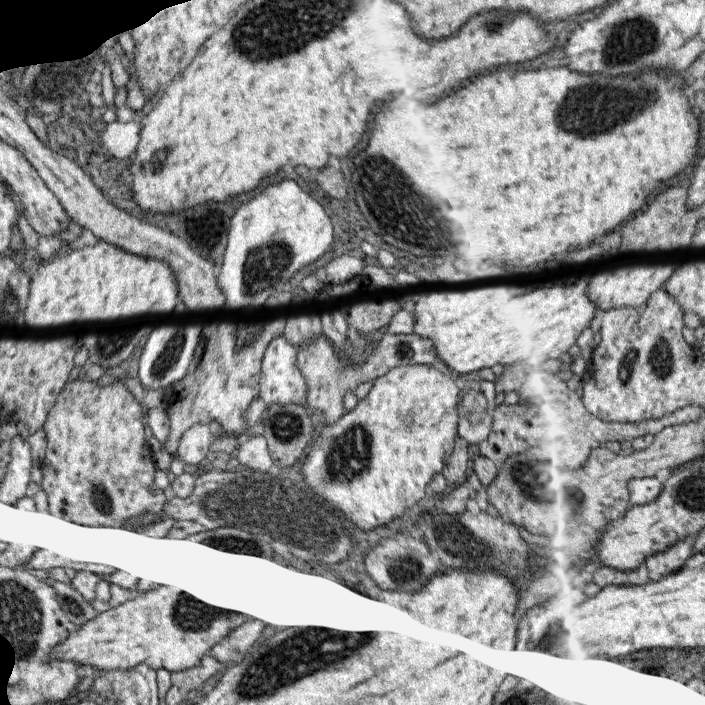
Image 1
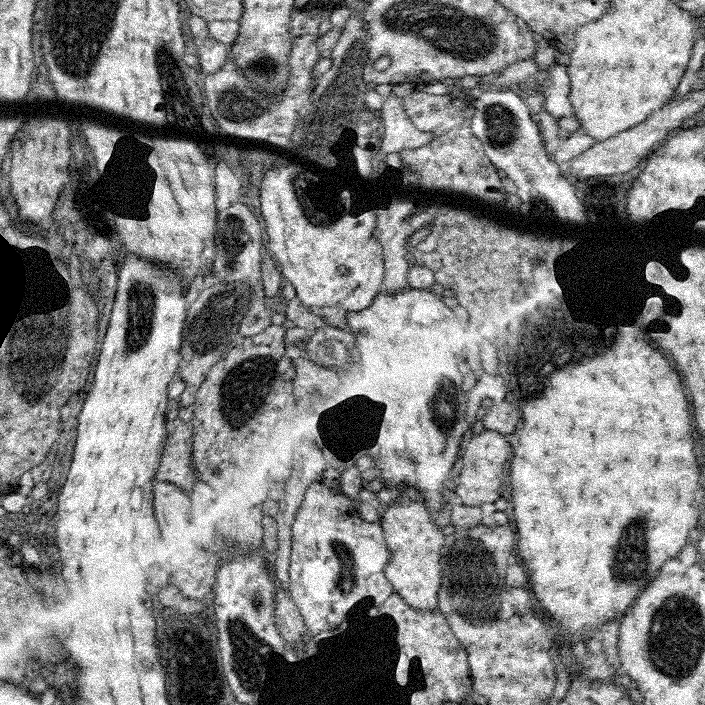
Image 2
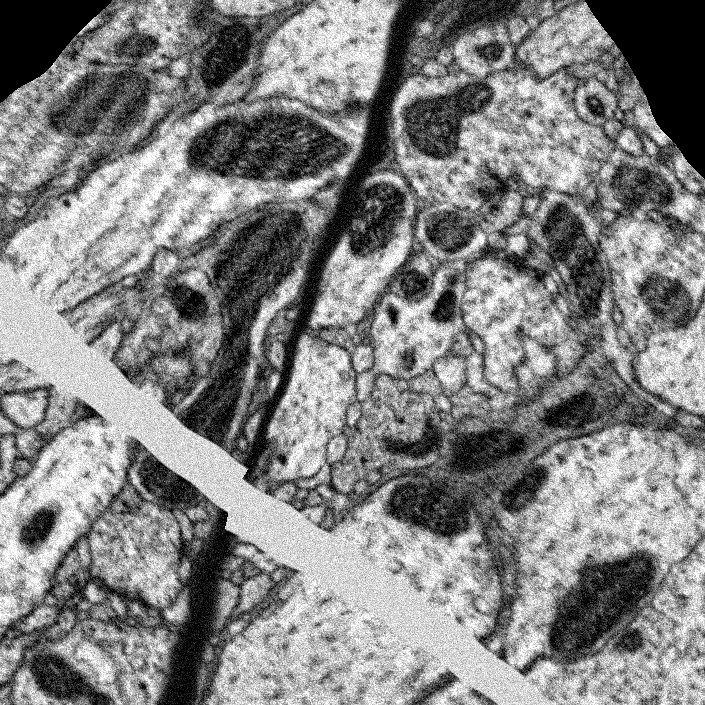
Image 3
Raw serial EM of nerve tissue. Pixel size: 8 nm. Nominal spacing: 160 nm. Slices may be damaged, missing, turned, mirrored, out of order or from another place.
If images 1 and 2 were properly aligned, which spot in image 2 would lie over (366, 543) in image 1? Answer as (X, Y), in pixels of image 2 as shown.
(257, 207)

